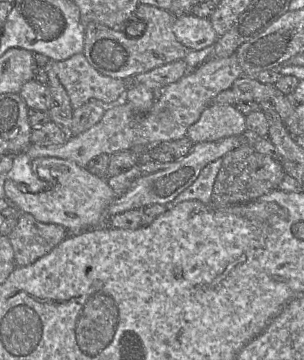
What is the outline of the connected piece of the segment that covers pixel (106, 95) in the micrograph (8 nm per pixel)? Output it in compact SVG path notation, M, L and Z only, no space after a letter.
M83 53L55 62L54 71L66 89L73 109L90 100L97 100L105 106L113 105L128 89L128 80L100 74Z

